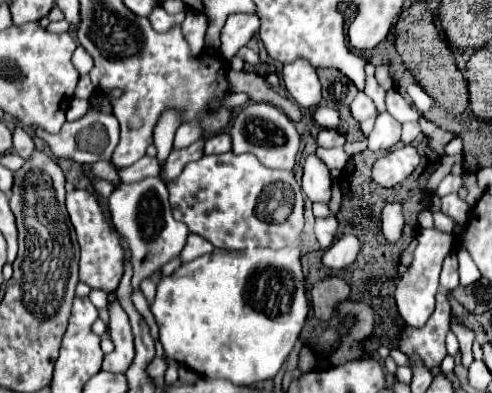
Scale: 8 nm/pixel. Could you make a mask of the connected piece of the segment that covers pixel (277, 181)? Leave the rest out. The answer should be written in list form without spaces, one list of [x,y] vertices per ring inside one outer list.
[[[204,155],[200,161],[192,161],[186,169],[168,183],[170,205],[174,219],[188,225],[188,229],[208,239],[218,249],[248,249],[248,247],[288,247],[296,245],[304,227],[304,199],[302,187],[290,171],[276,171],[264,167],[254,155]]]

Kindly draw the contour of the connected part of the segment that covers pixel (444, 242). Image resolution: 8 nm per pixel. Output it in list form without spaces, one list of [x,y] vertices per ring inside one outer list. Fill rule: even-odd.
[[[422,229],[422,233],[418,235],[418,247],[414,251],[414,263],[406,269],[406,273],[400,277],[398,287],[396,287],[396,305],[398,305],[398,311],[400,311],[402,319],[406,321],[406,325],[420,329],[420,327],[424,327],[428,317],[432,315],[434,295],[440,289],[438,277],[440,277],[442,261],[448,253],[452,253],[452,249],[454,249],[454,235],[442,233],[438,229]]]

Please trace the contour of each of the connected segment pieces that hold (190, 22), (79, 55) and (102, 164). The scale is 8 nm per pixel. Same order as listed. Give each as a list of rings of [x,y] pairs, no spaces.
[[[186,11],[186,21],[182,23],[184,35],[190,43],[192,53],[200,53],[204,49],[204,35],[206,35],[206,17],[198,11]]]
[[[78,45],[78,47],[76,47],[76,51],[74,51],[74,55],[72,55],[72,63],[74,63],[74,67],[80,71],[80,75],[90,73],[90,69],[94,67],[90,53],[88,53],[82,45]]]
[[[98,161],[91,164],[90,171],[92,171],[92,173],[94,173],[98,179],[107,180],[113,183],[113,185],[118,185],[118,183],[120,183],[116,169],[114,169],[114,167],[112,167],[108,161]]]

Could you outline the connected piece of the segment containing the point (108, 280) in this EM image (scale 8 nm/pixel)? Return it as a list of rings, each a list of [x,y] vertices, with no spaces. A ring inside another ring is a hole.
[[[74,189],[66,193],[66,209],[80,245],[80,281],[86,283],[90,289],[102,289],[106,293],[114,293],[122,277],[124,249],[120,247],[118,237],[110,231],[108,223],[104,221],[104,215],[96,197],[90,191]]]

